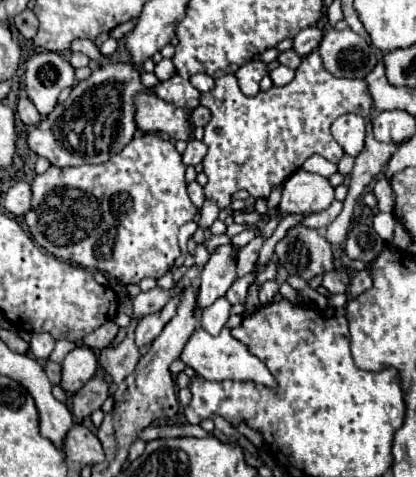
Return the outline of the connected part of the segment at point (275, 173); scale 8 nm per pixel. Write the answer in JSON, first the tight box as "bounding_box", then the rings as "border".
{"bounding_box":[200,50,372,210],"border":[[[316,50],[302,58],[296,78],[286,86],[272,86],[248,98],[240,92],[236,78],[226,74],[216,80],[210,92],[200,94],[200,104],[212,112],[202,138],[208,146],[208,154],[202,162],[204,174],[208,176],[204,194],[208,200],[216,202],[220,210],[228,208],[234,194],[240,190],[248,190],[256,200],[268,198],[272,188],[286,182],[312,154],[338,162],[344,150],[332,138],[330,124],[342,114],[358,112],[366,116],[372,110],[366,82],[334,78],[324,70]]]}

